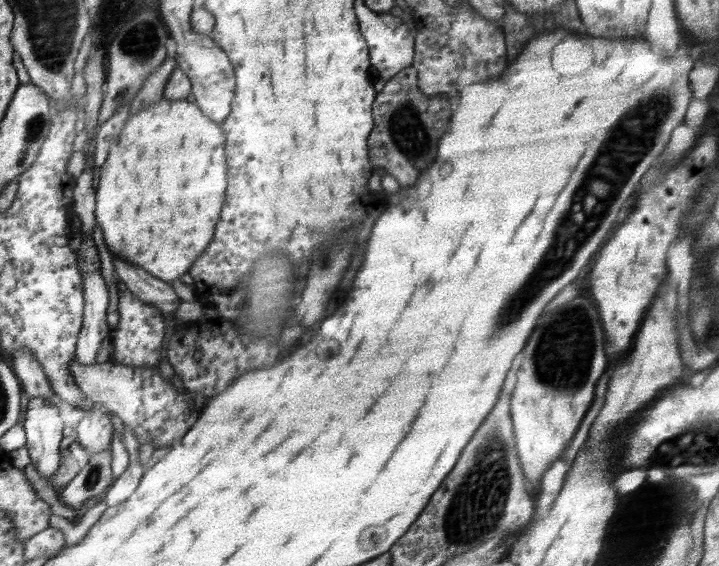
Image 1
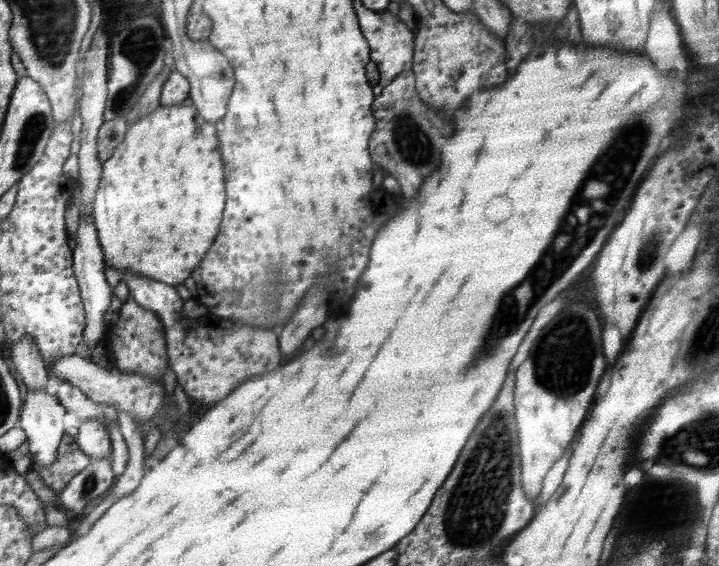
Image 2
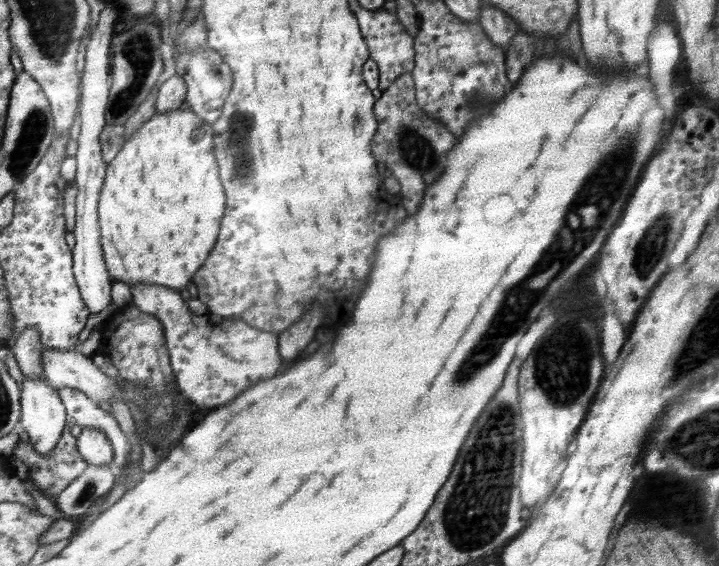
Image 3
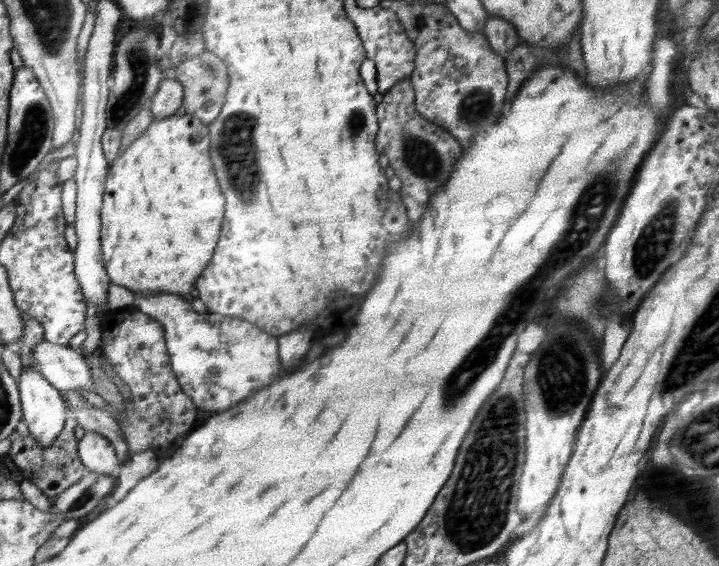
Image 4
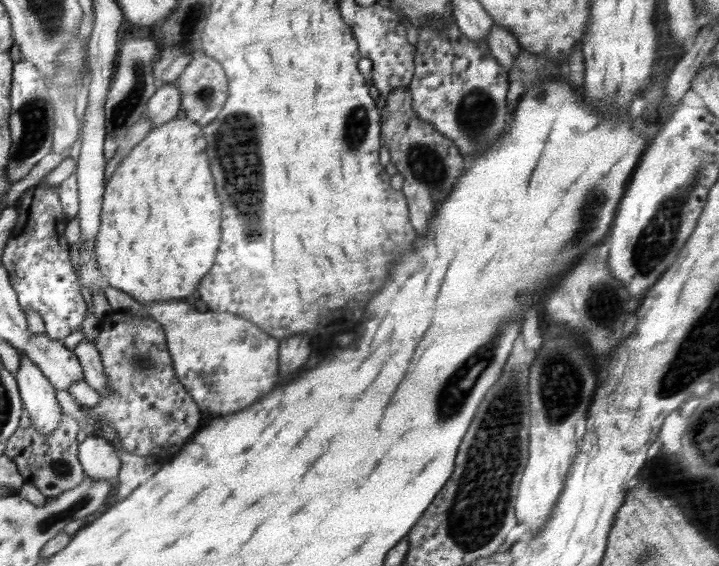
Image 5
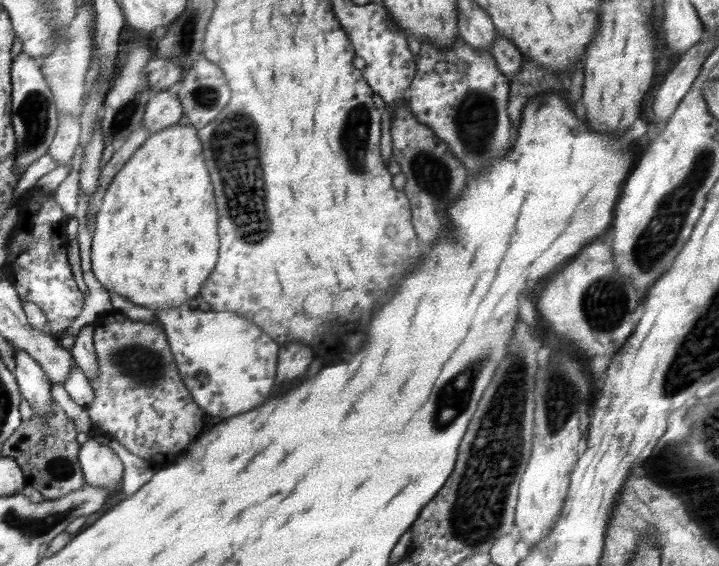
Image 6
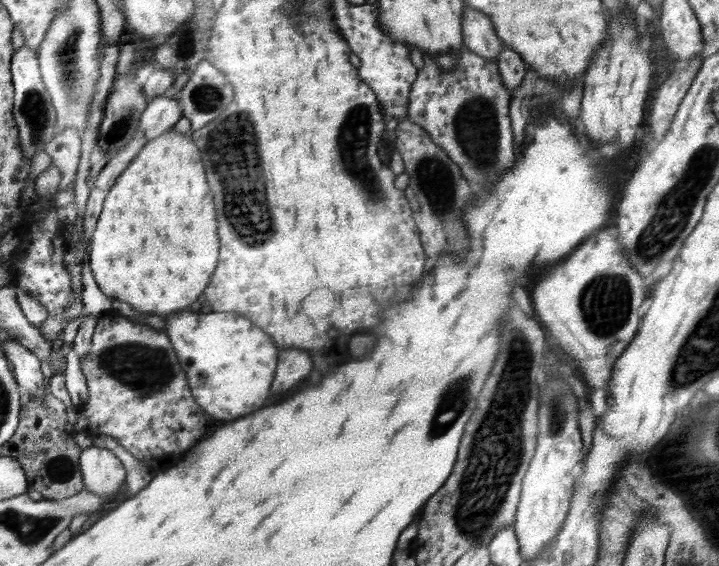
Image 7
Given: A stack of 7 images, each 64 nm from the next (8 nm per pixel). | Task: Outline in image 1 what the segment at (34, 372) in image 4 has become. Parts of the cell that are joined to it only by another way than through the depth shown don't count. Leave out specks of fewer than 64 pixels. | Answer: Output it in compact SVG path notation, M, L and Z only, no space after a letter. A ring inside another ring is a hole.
M30 399L22 427L30 454L30 464L42 478L50 479L60 466L60 446L65 425L59 409L49 401Z

